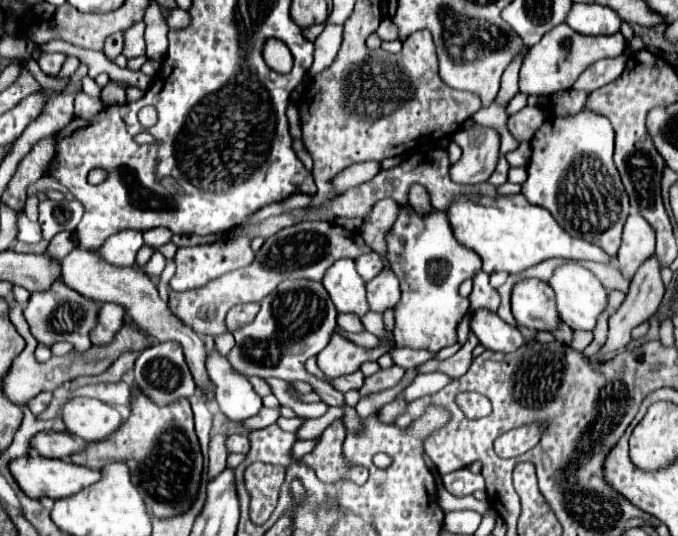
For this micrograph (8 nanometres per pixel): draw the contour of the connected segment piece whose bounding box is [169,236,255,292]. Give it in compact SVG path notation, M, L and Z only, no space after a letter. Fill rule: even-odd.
M231 236L223 242L221 246L221 240L215 242L215 244L207 244L207 246L193 246L193 248L179 248L177 254L175 254L175 262L177 262L177 272L171 280L171 288L175 292L185 292L185 290L195 290L195 288L201 288L203 284L227 274L227 272L233 272L237 268L245 268L247 264L251 264L251 260L255 258L253 252L251 252L251 246L249 246L249 238L245 236Z

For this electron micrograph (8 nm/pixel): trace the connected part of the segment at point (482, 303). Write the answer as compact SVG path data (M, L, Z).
M477 272L477 276L473 278L473 292L469 296L469 302L471 302L473 310L487 308L491 312L497 312L497 308L499 308L499 292L489 284L489 274Z

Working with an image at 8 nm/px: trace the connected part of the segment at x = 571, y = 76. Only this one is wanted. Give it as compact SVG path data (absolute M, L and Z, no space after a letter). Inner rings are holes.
M567 24L555 26L551 32L547 32L539 44L535 44L521 66L519 72L519 90L531 96L551 96L561 90L569 90L579 74L593 62L601 58L615 58L623 54L627 48L627 42L621 32L615 32L611 36L583 36L571 30Z

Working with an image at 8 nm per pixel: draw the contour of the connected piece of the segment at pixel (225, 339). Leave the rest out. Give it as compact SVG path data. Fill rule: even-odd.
M231 332L219 334L219 336L215 338L215 348L217 348L223 356L227 356L227 354L229 354L229 350L233 348L233 334L231 334Z

